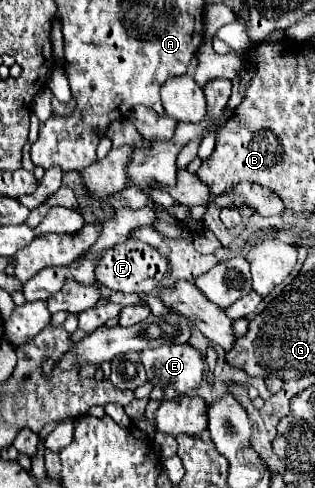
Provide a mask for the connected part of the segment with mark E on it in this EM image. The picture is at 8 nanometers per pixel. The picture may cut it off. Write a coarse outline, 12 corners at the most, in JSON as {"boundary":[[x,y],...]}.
{"boundary":[[189,343],[147,349],[149,383],[199,389],[203,355]]}

